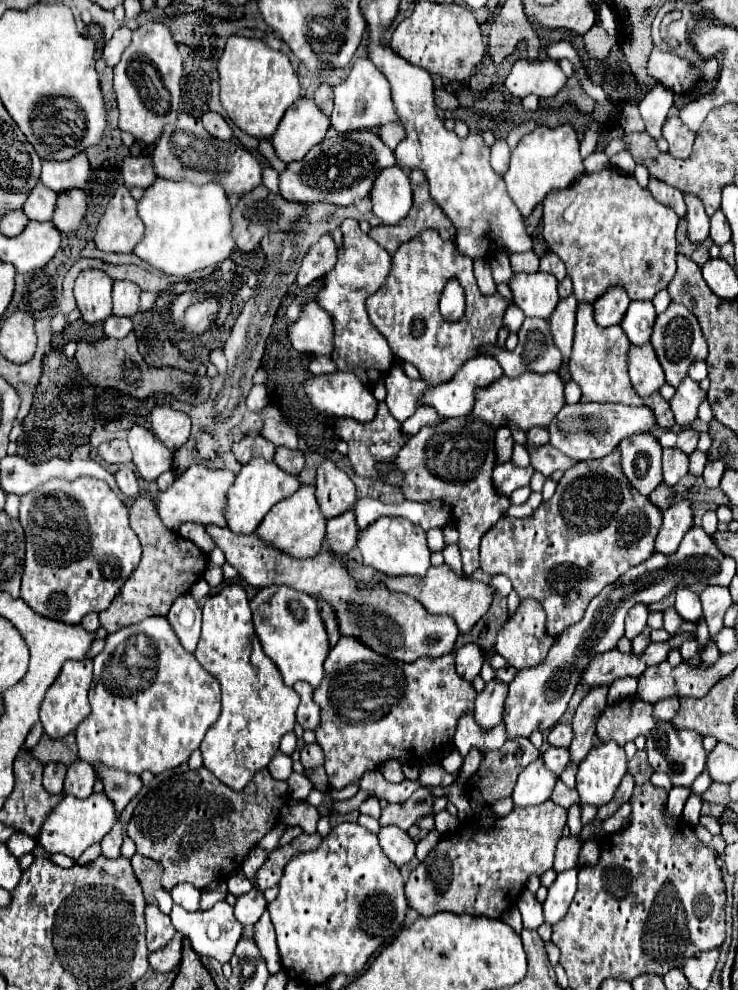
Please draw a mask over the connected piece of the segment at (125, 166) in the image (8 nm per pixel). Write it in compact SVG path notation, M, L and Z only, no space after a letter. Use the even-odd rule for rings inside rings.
M126 156L120 164L120 176L128 188L148 188L156 180L152 160L148 156Z

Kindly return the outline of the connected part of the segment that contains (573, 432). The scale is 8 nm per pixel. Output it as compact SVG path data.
M574 404L564 406L552 424L548 426L550 444L562 454L574 460L592 460L604 458L614 452L618 444L632 434L646 434L658 428L656 414L648 406L624 406L624 404Z

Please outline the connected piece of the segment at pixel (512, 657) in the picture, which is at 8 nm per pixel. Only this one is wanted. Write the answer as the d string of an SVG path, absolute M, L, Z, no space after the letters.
M536 600L522 602L518 606L514 618L508 618L504 628L498 632L498 638L494 644L496 652L500 656L504 656L510 662L510 666L514 666L518 670L520 668L534 668L534 664L540 664L540 660L544 660L544 656L548 654L548 648L552 648L552 644L554 644L554 638L546 632L544 622L546 622L546 614Z

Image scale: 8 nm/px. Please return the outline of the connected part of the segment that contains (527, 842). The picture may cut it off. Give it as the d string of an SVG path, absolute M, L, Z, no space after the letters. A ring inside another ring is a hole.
M546 800L540 806L514 808L508 816L496 820L496 826L502 828L488 834L474 830L468 820L456 832L440 838L438 846L424 862L420 862L406 882L408 904L420 916L452 912L500 918L504 910L504 894L510 898L518 896L528 876L542 876L552 868L556 844L566 826L566 810L552 800Z

